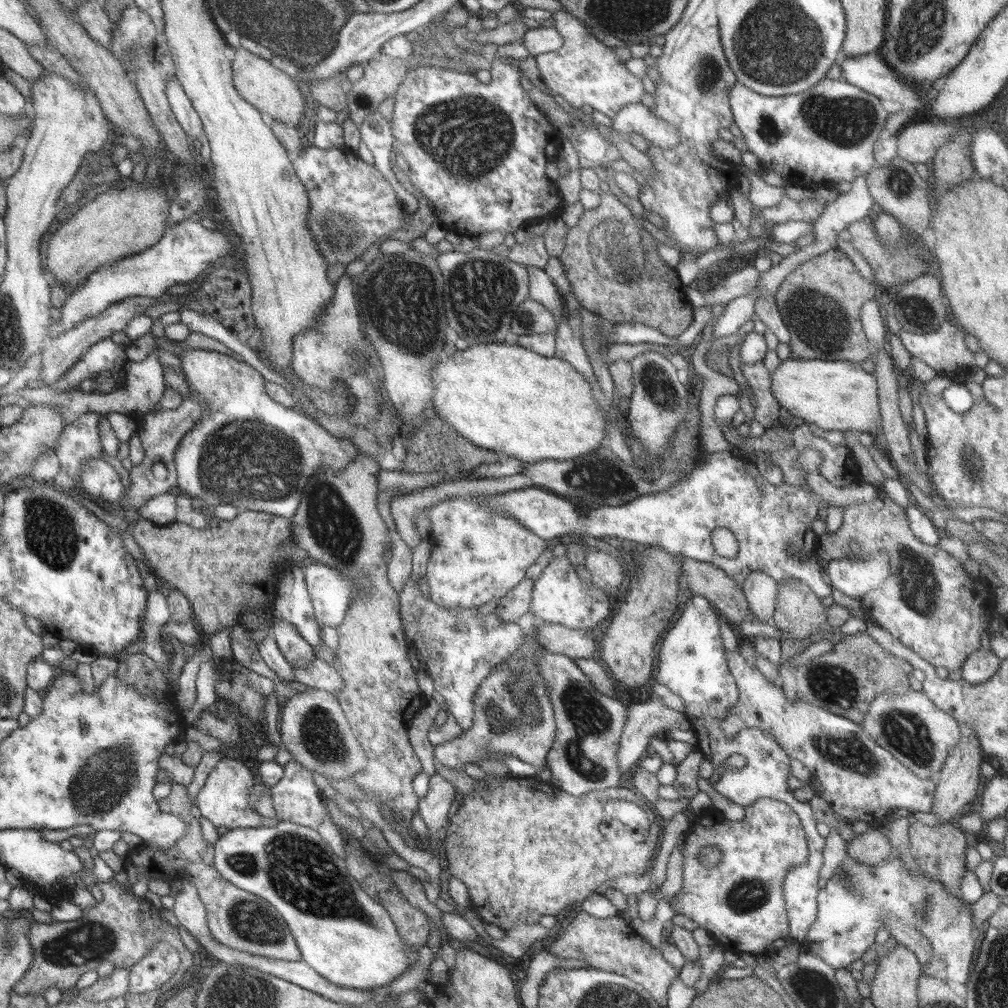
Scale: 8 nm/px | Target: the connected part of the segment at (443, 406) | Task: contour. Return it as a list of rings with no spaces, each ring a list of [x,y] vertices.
[[[491,343],[470,345],[464,352],[456,351],[432,367],[435,382],[433,416],[445,420],[462,438],[478,448],[486,448],[514,457],[521,462],[578,459],[595,452],[606,438],[605,412],[599,409],[591,385],[568,361],[544,357],[517,344]]]

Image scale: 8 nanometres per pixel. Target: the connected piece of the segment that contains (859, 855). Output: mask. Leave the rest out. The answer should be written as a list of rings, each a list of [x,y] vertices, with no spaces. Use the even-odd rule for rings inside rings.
[[[877,826],[846,843],[847,855],[864,865],[878,865],[896,854],[889,839],[878,832]]]

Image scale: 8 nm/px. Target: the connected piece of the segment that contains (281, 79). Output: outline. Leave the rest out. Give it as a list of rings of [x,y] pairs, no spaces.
[[[242,46],[234,50],[233,59],[235,60],[235,87],[238,91],[267,119],[272,118],[299,128],[298,120],[304,110],[304,98],[302,98],[302,92],[298,90],[298,82],[290,78],[283,69],[276,68],[271,61],[256,56]]]

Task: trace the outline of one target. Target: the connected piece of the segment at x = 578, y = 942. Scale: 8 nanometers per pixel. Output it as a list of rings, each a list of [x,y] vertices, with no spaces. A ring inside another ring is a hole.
[[[587,912],[580,913],[564,928],[555,942],[550,943],[548,951],[562,960],[584,960],[593,966],[609,973],[620,973],[631,977],[647,989],[655,1000],[666,1006],[666,992],[672,982],[668,982],[668,961],[662,958],[660,950],[644,942],[620,915],[608,918],[596,918]]]

